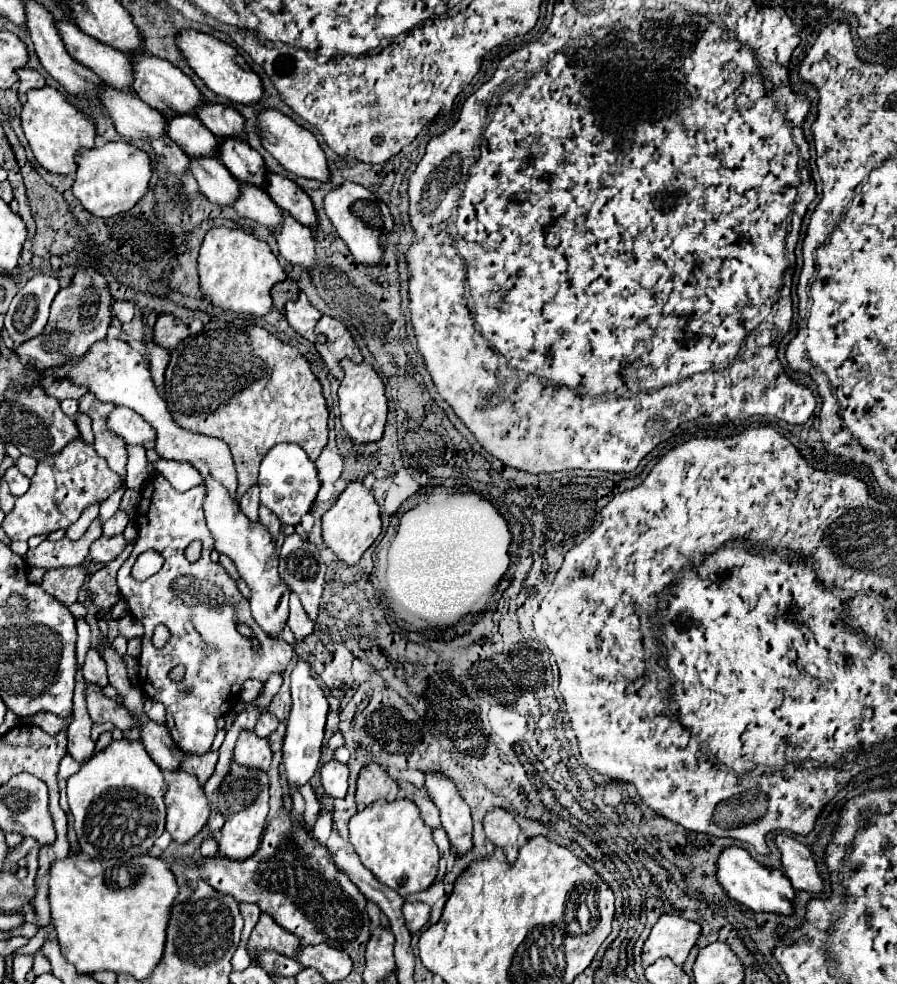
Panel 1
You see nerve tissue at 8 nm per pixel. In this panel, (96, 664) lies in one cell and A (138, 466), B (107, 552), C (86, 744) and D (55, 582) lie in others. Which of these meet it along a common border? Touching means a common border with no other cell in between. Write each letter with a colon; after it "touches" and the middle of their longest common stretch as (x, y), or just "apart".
A: apart
B: apart
C: touches (82, 675)
D: apart

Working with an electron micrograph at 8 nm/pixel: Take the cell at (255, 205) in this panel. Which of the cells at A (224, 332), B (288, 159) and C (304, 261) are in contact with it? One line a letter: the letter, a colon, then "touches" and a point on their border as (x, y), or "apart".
A: apart
B: apart
C: touches (283, 224)

